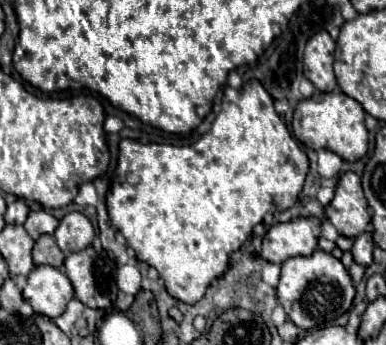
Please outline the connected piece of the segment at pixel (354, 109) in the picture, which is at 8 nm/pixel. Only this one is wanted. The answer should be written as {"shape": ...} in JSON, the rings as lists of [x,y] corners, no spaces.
{"shape":[[[315,91],[313,97],[303,99],[295,109],[293,133],[305,147],[313,151],[319,151],[319,149],[335,151],[343,161],[349,161],[349,163],[363,159],[369,149],[369,135],[365,127],[363,107],[355,99],[339,91],[331,91],[331,93]]]}

